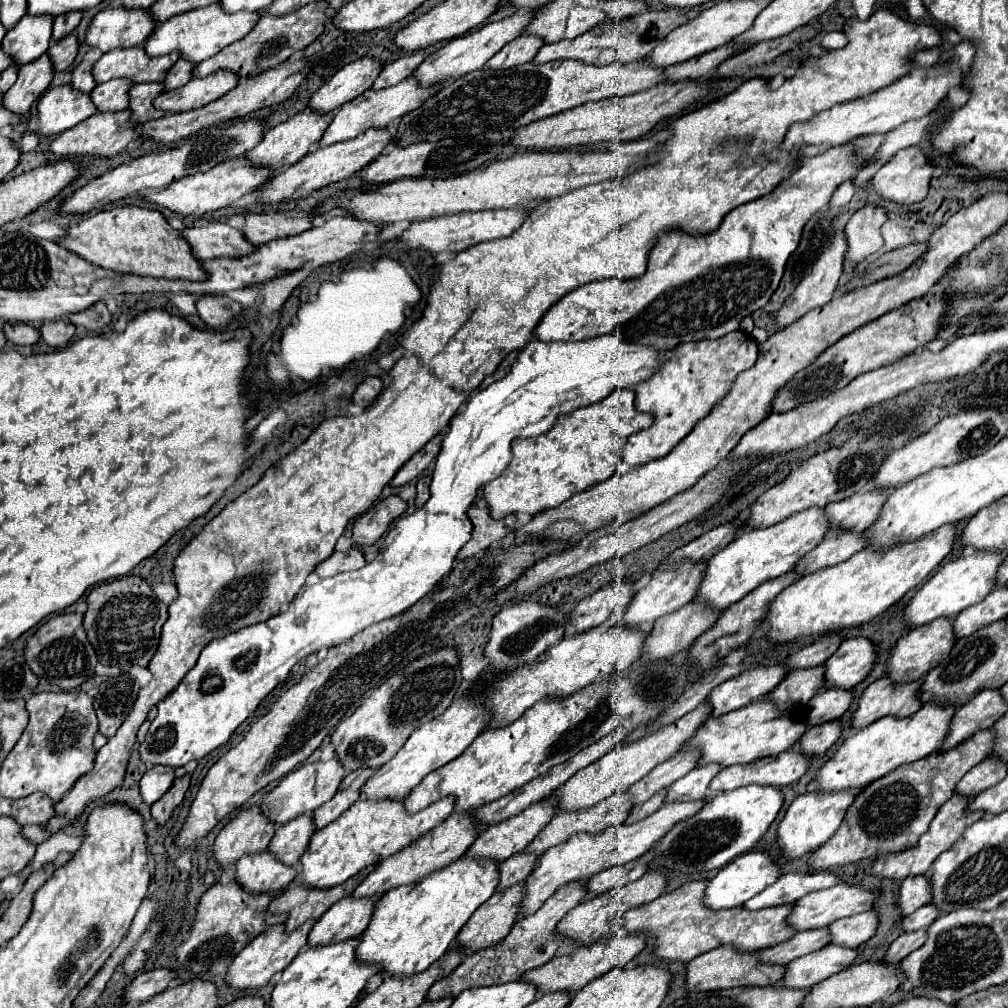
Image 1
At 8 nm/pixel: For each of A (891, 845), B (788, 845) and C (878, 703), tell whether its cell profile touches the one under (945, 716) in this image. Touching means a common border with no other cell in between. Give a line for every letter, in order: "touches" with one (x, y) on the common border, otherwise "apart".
A: touches (900, 766)
B: touches (839, 790)
C: touches (893, 715)

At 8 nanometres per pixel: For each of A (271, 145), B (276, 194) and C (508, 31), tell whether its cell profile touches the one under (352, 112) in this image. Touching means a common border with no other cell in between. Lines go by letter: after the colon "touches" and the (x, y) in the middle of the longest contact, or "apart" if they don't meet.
A: touches (326, 129)
B: touches (355, 136)
C: touches (426, 86)

